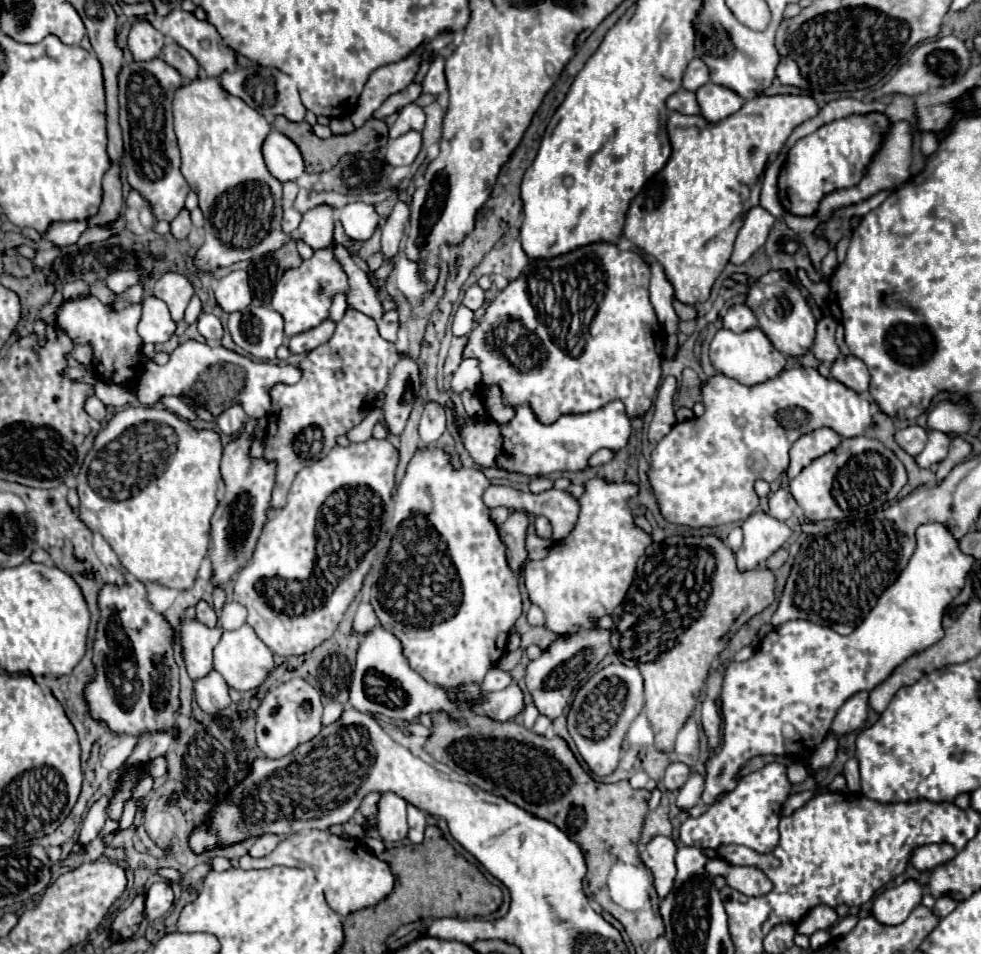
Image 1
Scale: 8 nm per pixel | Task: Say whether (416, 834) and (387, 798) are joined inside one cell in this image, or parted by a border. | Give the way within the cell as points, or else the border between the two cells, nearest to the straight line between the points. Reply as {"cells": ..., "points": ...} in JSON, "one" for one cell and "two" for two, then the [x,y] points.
{"cells":"two","points":[[407,838],[409,833],[409,825],[407,822],[407,808],[409,804]]}

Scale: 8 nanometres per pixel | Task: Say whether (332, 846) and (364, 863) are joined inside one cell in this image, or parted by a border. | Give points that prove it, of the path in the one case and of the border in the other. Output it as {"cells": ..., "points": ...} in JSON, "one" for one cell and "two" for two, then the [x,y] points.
{"cells":"one","points":[[337,860]]}

